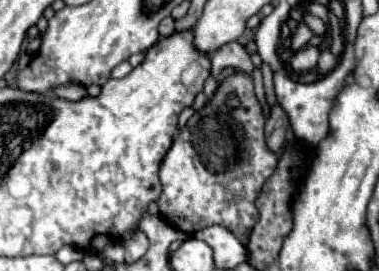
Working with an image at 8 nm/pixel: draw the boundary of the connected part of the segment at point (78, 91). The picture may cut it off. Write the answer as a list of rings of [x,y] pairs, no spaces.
[[[56,85],[52,87],[52,93],[58,95],[58,97],[64,97],[64,99],[70,99],[70,101],[78,101],[78,97],[86,97],[86,87],[82,85]]]

